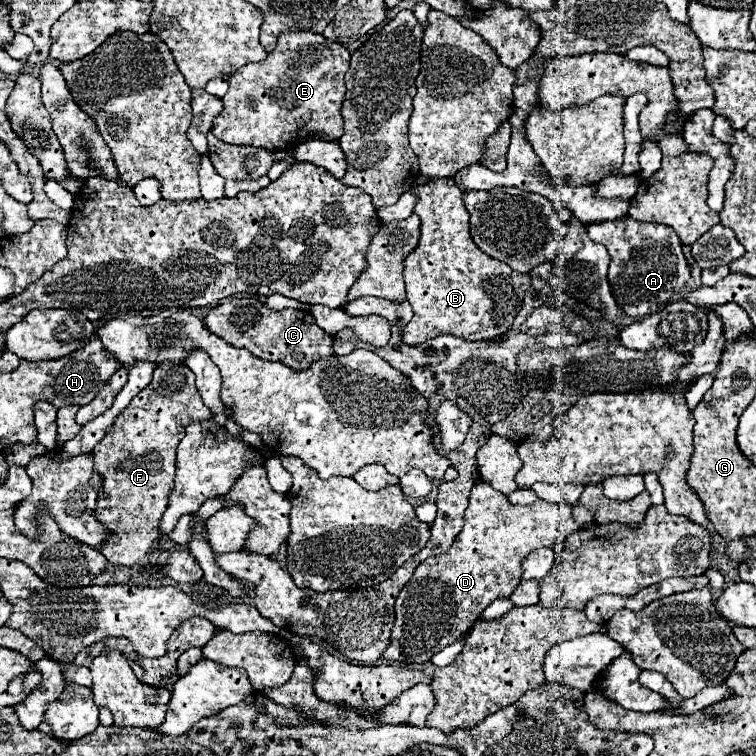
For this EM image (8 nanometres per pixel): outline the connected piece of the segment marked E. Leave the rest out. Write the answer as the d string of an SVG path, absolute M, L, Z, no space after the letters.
M291 31L281 33L273 51L259 63L247 63L237 73L229 77L229 91L225 93L223 111L213 121L213 133L233 145L255 145L265 147L269 151L281 149L281 143L289 143L289 147L297 147L305 141L305 137L313 135L311 131L319 131L325 139L339 139L343 135L343 117L341 105L345 99L345 83L343 77L349 69L349 51L341 43L333 43L323 35L313 31Z

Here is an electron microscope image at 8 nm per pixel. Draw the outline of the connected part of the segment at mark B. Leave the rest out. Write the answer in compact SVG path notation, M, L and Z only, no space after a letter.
M453 177L445 179L429 179L423 185L415 187L417 203L415 213L421 219L421 239L411 255L405 259L405 287L407 299L413 307L413 319L403 329L405 343L417 345L427 339L435 339L439 335L453 335L467 341L487 341L501 337L505 331L511 329L515 315L521 309L525 291L531 285L531 277L511 269L507 263L497 261L485 255L469 235L469 213L463 205L463 191L455 185Z

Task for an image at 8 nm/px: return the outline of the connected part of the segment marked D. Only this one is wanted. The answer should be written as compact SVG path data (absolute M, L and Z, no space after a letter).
M479 479L469 495L465 525L449 551L441 557L425 559L401 589L395 603L391 639L381 657L399 663L431 661L445 645L465 635L487 605L515 591L525 555L559 543L577 529L571 505L541 499L527 507L513 505L485 479Z

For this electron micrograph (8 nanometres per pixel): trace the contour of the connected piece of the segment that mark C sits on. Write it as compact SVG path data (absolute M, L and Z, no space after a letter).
M243 295L231 297L207 311L203 317L207 329L225 339L233 347L247 349L259 359L281 361L291 369L307 369L311 363L333 355L333 337L317 327L313 315L303 309L269 309L259 297Z

